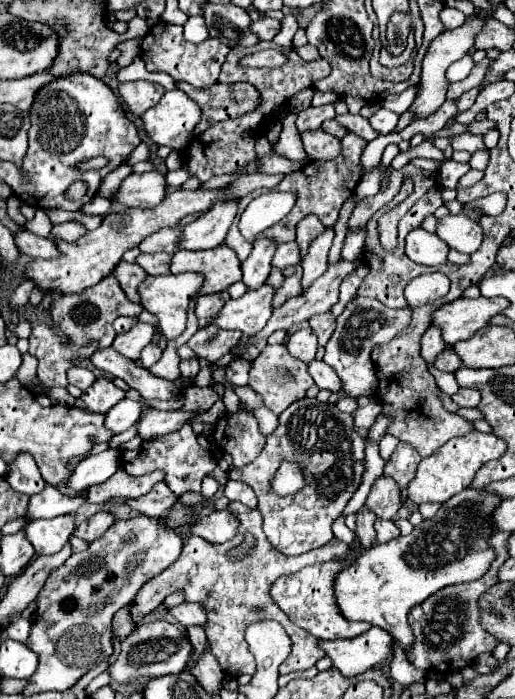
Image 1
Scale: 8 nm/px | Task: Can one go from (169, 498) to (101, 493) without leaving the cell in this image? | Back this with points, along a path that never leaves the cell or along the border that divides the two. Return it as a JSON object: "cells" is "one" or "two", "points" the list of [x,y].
{"cells":"two","points":[[108,504],[110,500],[113,500],[114,498],[121,498],[124,500],[140,499],[141,497],[148,495],[161,481],[164,481]]}

